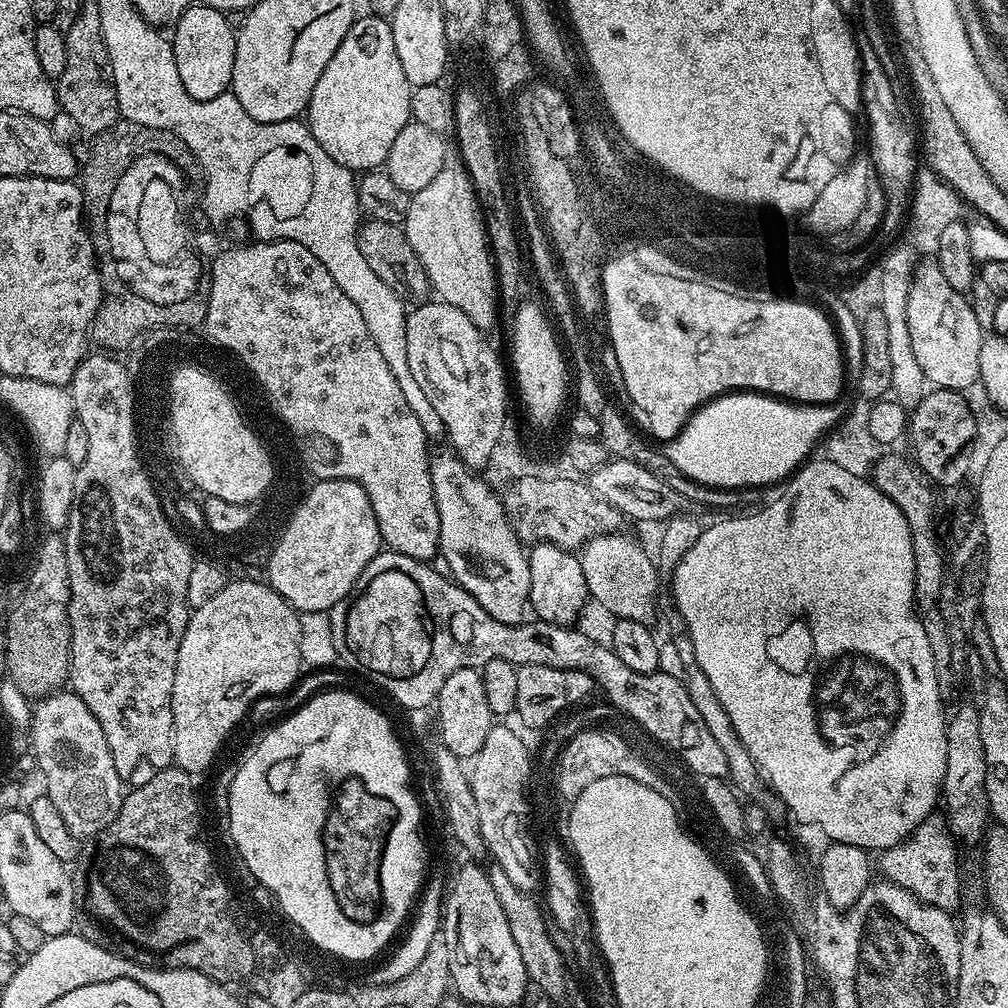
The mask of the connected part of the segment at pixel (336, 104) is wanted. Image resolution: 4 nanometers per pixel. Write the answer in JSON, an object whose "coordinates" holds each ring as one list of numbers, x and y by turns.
{"coordinates":[[379,14,371,15,361,15,352,23,346,38,342,38,342,46,334,50,334,58,330,58,326,70,322,70,322,78,318,78,318,86,314,86,306,109,306,123,318,146,322,146,334,162,351,168,356,174,379,169,387,161,390,146,394,146,394,138,398,138,398,130,410,123,412,115,413,86,402,71,402,62,398,62,392,25]]}

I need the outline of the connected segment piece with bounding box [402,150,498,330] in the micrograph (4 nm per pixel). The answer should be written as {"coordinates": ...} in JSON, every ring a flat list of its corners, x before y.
{"coordinates":[[449,151,438,178,423,190,411,193,409,212,402,227,414,254,418,254,426,270,433,293,443,303,462,310,474,326,482,330,494,327,496,310,498,314,498,285,488,229,484,227,484,209,464,171,459,152]]}

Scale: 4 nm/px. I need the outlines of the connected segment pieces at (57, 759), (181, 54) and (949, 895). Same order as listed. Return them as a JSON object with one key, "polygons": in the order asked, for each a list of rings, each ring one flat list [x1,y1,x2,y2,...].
{"polygons":[[[61,690,50,696,41,697,33,705,30,746,38,750,37,760,50,782,48,796,56,805,59,814,65,819,70,832,77,840,99,837,121,810,124,780,116,772,114,758,110,755,110,748,106,743,102,726,90,713,90,708,70,690]],[[194,6,186,10,176,21,170,32,174,62,178,62,178,78,182,78,182,86,186,94,195,100,218,98,232,87,234,74,234,58,236,57,236,33,230,28,225,13,214,10,210,6]],[[929,818,924,821,923,824,920,825,919,828,916,829,915,832,912,833,911,836,908,837,907,840,903,840,900,844,895,844,892,848,885,848,883,851,879,853,880,856,880,864,878,860,878,868,880,871,880,868,882,871,883,879,885,880,893,880,895,884,898,886,902,886,904,889,906,889,907,892,910,894,914,894,919,900,924,901,926,904,933,904,935,908,943,908,945,910,952,910,952,907,955,906,956,903,960,900,960,864,958,861,956,861,956,847,958,847,957,841,953,839,953,837,950,835,947,827,943,823,935,824,935,819]]]}

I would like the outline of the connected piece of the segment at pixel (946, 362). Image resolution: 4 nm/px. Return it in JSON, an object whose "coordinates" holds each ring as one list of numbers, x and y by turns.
{"coordinates":[[928,263,916,268,910,286,910,298,906,302,906,318,910,322,910,343,913,344,914,354,918,357,918,366,922,366,925,381,932,388,949,388,955,392,964,392,972,387,975,389,980,378,978,358,982,358,982,342,986,330,978,326,978,318,974,318,969,297,954,290,954,286,946,282,937,264]]}

